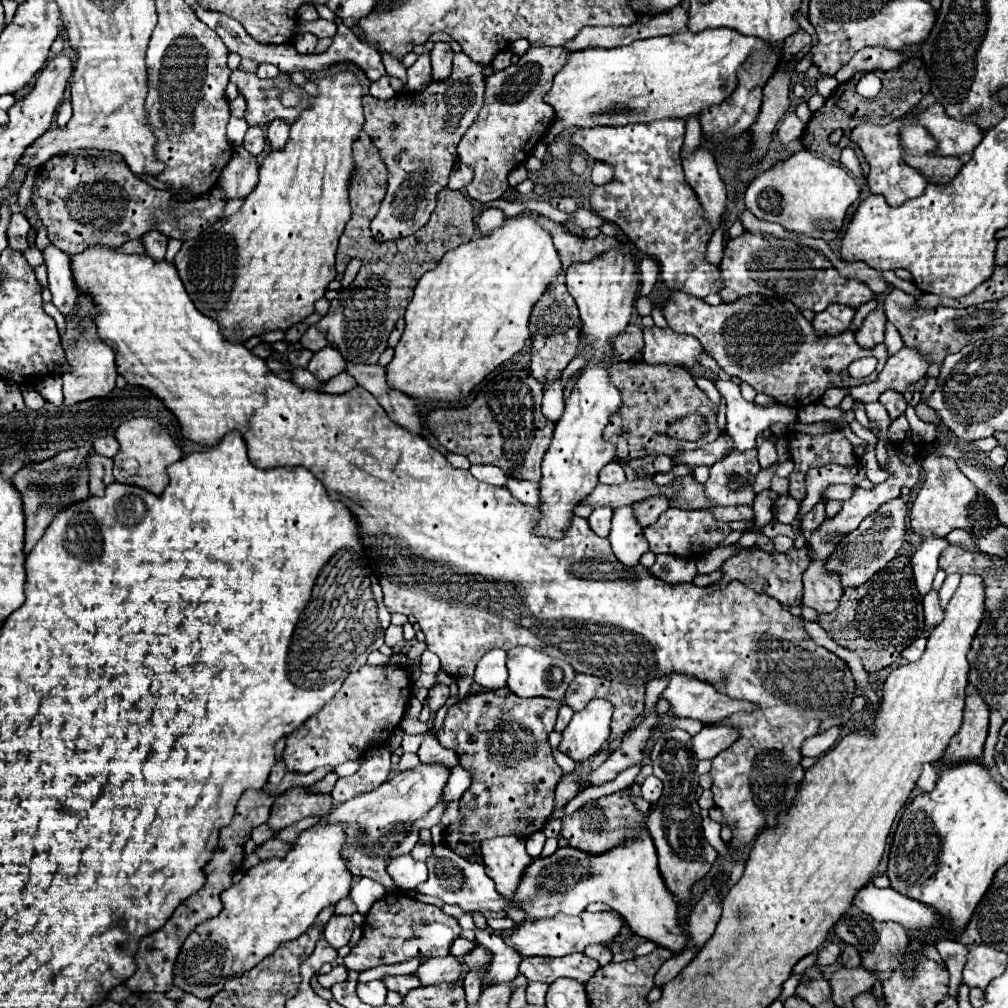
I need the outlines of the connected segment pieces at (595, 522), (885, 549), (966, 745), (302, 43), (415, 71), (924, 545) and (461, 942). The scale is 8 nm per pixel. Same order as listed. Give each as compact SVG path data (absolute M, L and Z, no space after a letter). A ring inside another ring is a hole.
M610 506L594 508L594 512L588 516L588 524L598 536L608 536L610 520L612 520L612 508Z
M902 498L884 502L874 514L862 520L862 524L842 538L840 546L834 550L834 558L828 560L828 570L840 574L842 586L860 586L868 582L880 568L884 568L892 558L898 556L908 534L908 506Z
M966 686L966 706L964 706L964 720L950 740L944 758L938 762L960 762L960 760L972 760L982 756L984 740L988 734L988 714L990 708L986 702L982 702L980 694L974 692L974 686Z
M302 34L300 38L294 40L294 48L300 52L300 54L310 54L314 52L314 46L316 46L318 38L314 34Z
M420 54L418 60L408 68L408 90L418 92L426 90L432 82L432 66L430 66L430 54Z
M930 534L930 538L922 538L920 546L916 548L916 552L912 556L914 582L922 596L932 588L934 574L938 572L938 556L942 550L946 549L946 546L948 546L946 538L938 538L938 536Z
M456 938L454 940L454 944L452 944L452 950L450 950L450 954L452 956L456 956L456 958L460 958L460 956L464 956L464 954L468 954L470 950L474 950L474 942L468 942L468 940L464 940L464 938Z

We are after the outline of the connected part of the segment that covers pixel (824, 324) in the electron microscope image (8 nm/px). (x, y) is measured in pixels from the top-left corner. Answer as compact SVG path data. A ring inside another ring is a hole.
M830 304L822 314L814 316L814 330L816 334L840 334L848 330L856 308L844 304Z

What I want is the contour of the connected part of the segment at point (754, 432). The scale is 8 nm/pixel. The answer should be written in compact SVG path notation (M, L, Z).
M712 380L722 398L726 400L726 432L738 442L738 450L750 450L756 444L756 436L768 430L772 424L790 426L798 420L794 408L786 404L774 404L770 408L746 402L740 394L740 386L730 380Z

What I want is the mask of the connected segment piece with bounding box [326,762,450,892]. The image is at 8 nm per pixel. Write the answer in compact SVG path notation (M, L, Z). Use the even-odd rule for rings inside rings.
M420 764L412 770L404 770L404 772L396 772L394 778L388 778L384 784L380 784L376 790L366 792L362 796L356 796L344 804L340 804L338 808L334 808L326 820L330 822L348 822L350 834L348 834L348 846L350 850L346 854L350 854L350 864L348 870L354 876L368 876L378 880L380 884L384 884L384 888L388 892L396 890L392 878L386 874L386 866L390 864L390 860L394 856L402 856L408 854L414 844L418 842L418 830L420 828L430 828L434 824L440 822L448 802L442 798L444 794L444 786L448 782L450 776L450 768L444 764ZM410 828L412 832L408 832L408 836L404 840L400 840L390 852L386 854L372 854L374 848L378 848L380 838L386 836L388 832L400 832Z

